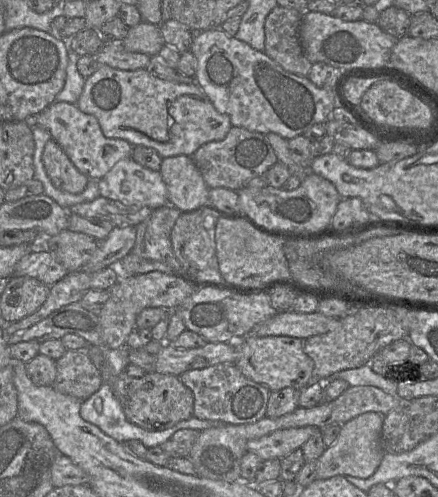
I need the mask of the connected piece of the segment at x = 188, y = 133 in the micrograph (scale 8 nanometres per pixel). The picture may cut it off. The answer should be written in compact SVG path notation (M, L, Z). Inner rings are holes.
M100 65L85 79L76 105L98 120L105 137L151 148L162 158L192 157L202 145L223 140L232 128L229 116L215 109L196 82L185 84L163 80L147 69L127 71Z

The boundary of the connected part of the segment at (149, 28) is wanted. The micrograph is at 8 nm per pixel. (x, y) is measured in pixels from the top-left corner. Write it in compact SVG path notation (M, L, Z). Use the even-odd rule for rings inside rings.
M142 21L129 28L127 36L123 40L123 45L129 52L157 56L166 43L159 25Z

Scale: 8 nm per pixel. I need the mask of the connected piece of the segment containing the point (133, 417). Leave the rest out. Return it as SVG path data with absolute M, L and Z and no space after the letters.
M123 372L111 379L111 387L127 419L147 430L158 431L173 427L192 418L194 414L193 392L173 374L147 372L141 377L131 377Z

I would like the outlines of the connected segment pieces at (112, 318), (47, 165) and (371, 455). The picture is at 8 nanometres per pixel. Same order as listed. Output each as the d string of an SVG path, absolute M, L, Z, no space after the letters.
M153 271L146 274L122 276L110 289L110 297L99 313L102 332L102 344L110 349L118 349L126 345L127 338L137 327L139 313L149 307L177 309L199 286L177 273Z
M49 140L42 153L45 171L59 190L78 194L85 190L88 177L72 163L64 150L54 140Z
M377 412L361 414L341 426L337 440L327 447L316 461L315 479L324 480L334 476L368 478L379 467L384 452L380 445L380 435L384 415Z

